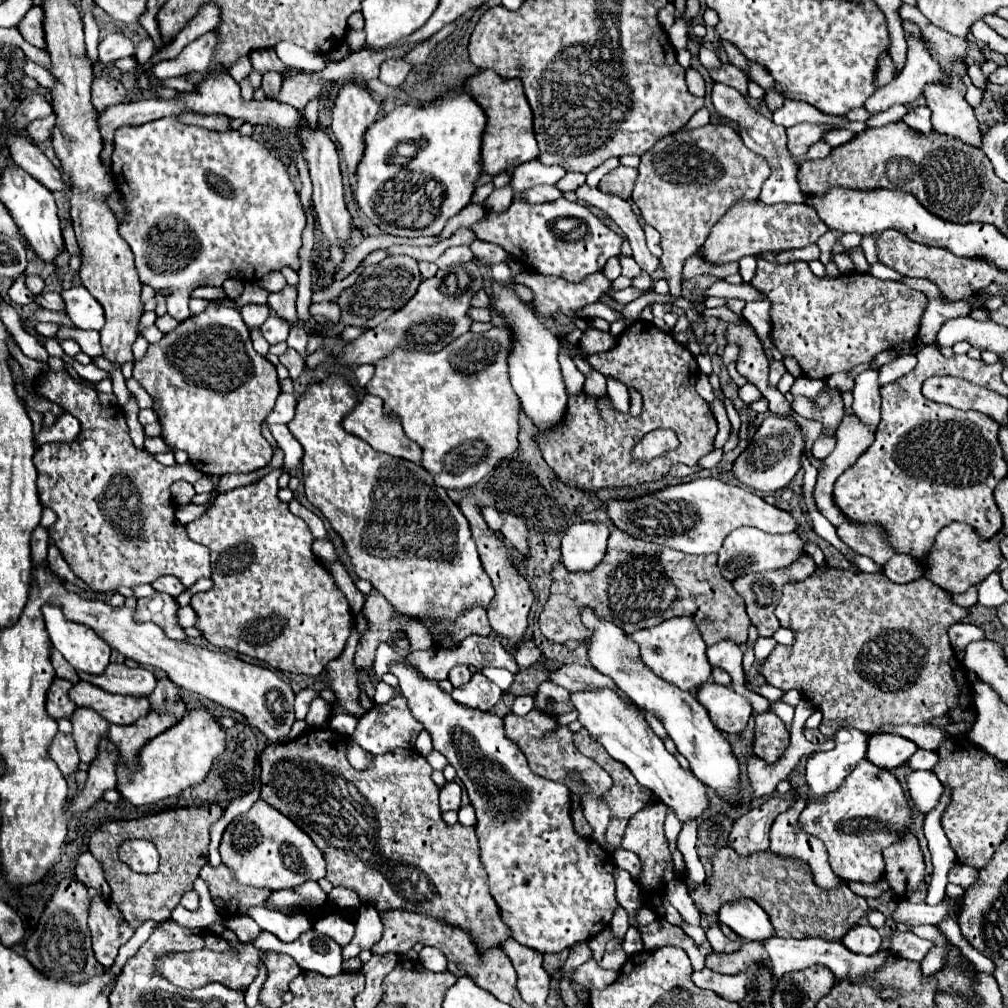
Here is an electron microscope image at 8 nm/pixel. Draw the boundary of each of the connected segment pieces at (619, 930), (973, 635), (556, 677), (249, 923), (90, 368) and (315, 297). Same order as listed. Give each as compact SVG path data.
M619 906L617 908L617 912L615 912L615 916L613 916L613 920L611 920L611 924L609 924L609 928L611 928L611 932L613 932L613 938L609 940L609 944L607 944L607 952L615 952L619 946L621 946L621 942L623 942L623 936L625 936L625 932L627 932L627 924L629 924L629 914Z
M957 622L949 628L949 640L951 640L951 646L955 650L961 650L965 648L969 642L973 640L983 640L985 638L985 630L975 626L975 624L967 624L967 622Z
M565 664L563 668L557 668L553 672L549 672L549 680L567 688L569 692L577 692L577 690L595 690L595 688L601 688L601 686L607 686L607 688L615 688L615 692L621 696L621 698L627 698L625 694L621 694L621 690L607 678L603 676L601 672L597 672L595 668L591 666L581 666L581 664Z
M227 916L223 922L225 922L225 926L227 926L229 930L233 930L243 942L253 940L253 938L261 932L261 928L259 928L259 926L255 924L255 920L249 918L249 916Z
M67 355L63 356L62 360L70 364L81 377L94 384L106 378L111 379L106 371L98 368L93 362L88 365L82 365L74 360L73 357Z
M362 263L359 264L357 269L351 273L348 277L333 282L329 287L325 289L320 289L318 291L313 292L312 294L312 302L320 303L323 301L335 301L339 294L349 286L352 286L357 281L357 278L361 276L364 268Z

